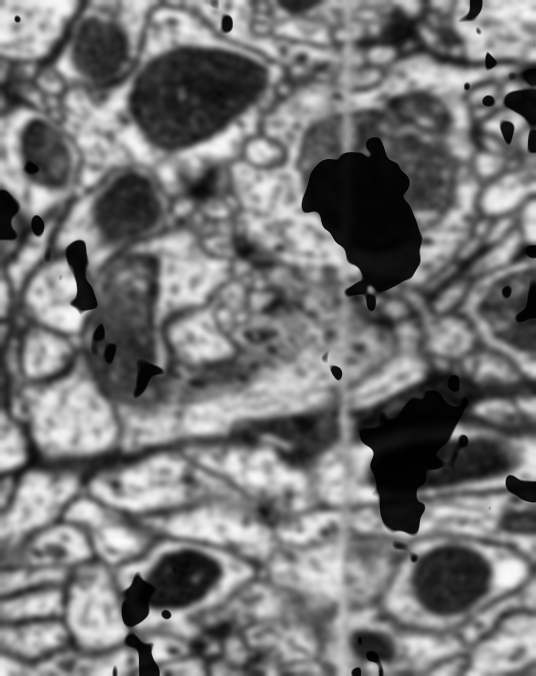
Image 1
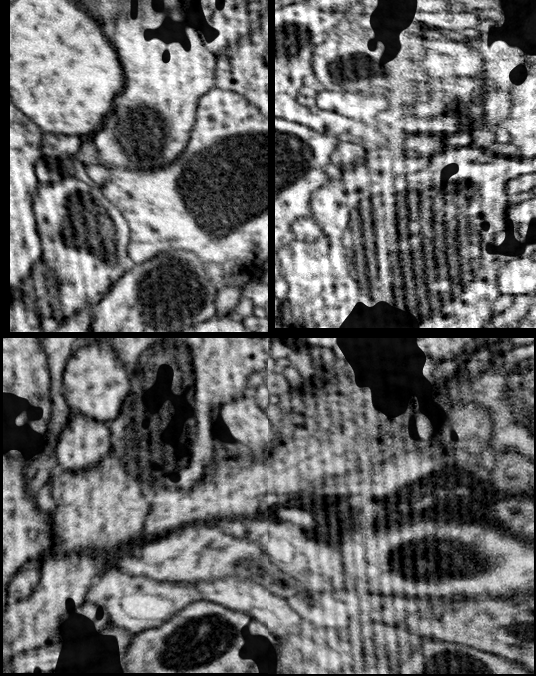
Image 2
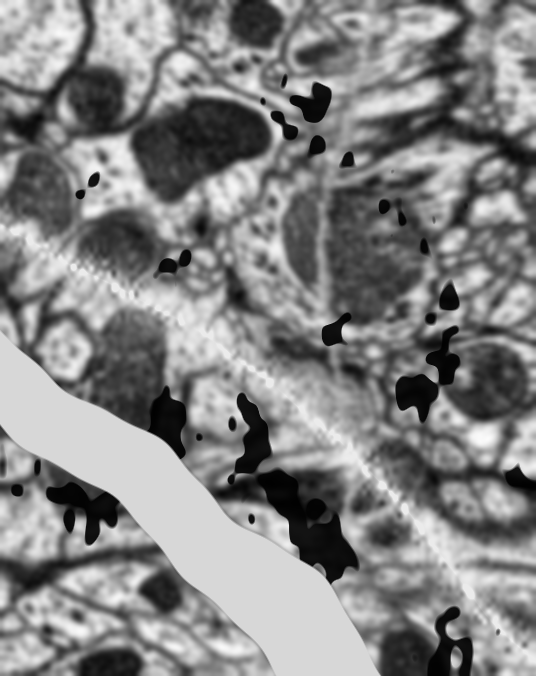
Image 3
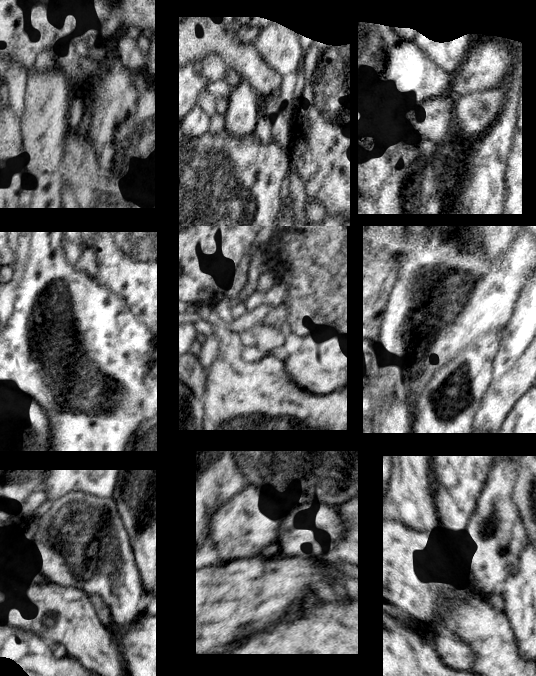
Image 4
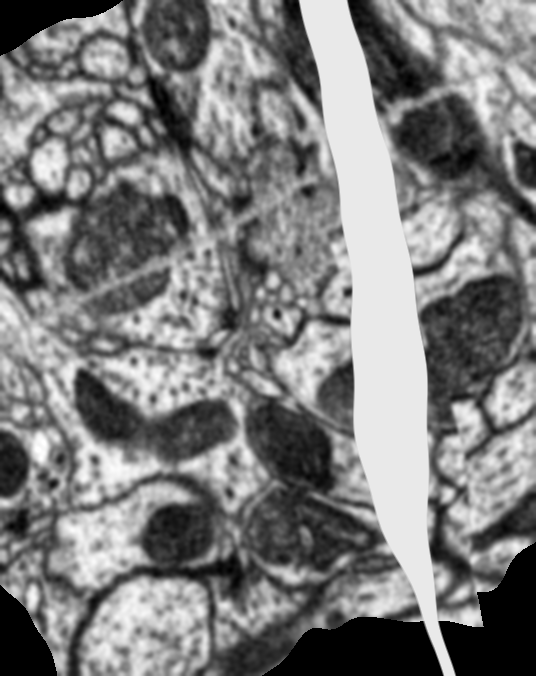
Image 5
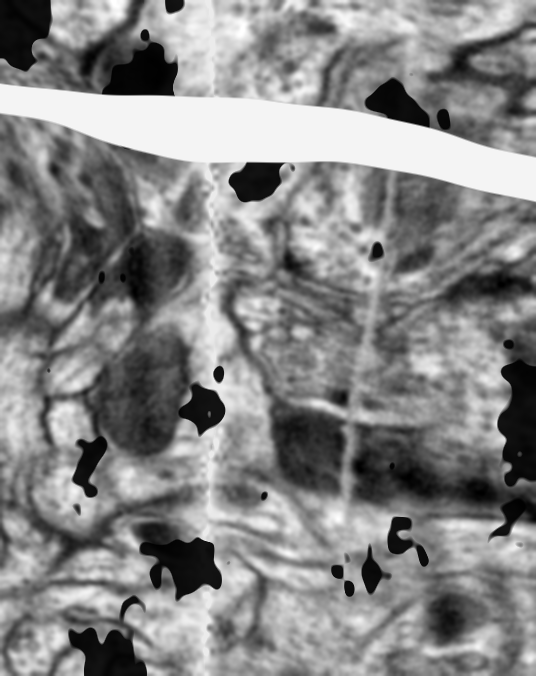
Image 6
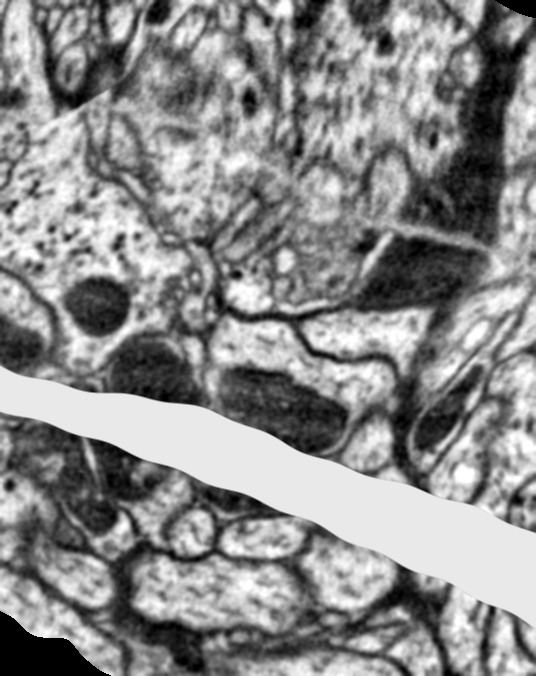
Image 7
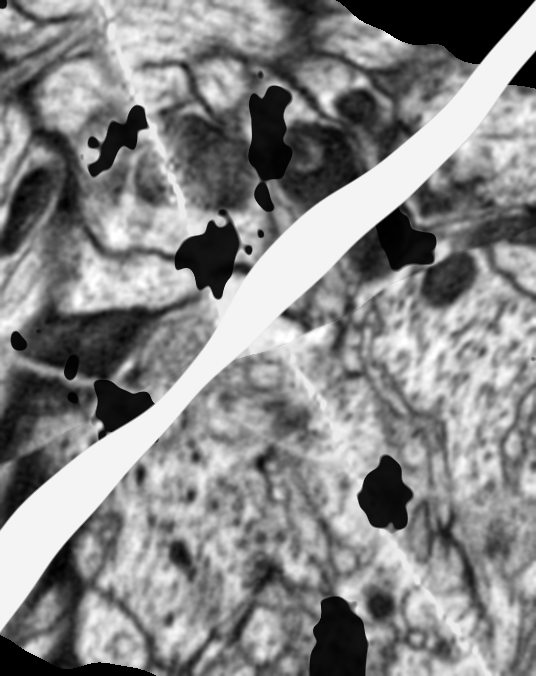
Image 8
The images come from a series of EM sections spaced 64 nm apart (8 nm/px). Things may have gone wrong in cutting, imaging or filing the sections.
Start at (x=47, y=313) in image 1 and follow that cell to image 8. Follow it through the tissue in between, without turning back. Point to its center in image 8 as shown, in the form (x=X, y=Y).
(x=220, y=81)

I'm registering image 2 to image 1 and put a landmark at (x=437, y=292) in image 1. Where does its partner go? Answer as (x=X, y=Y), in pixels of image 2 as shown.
(x=460, y=372)

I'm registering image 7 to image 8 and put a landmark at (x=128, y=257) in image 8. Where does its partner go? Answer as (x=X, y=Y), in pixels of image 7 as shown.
(x=366, y=359)

